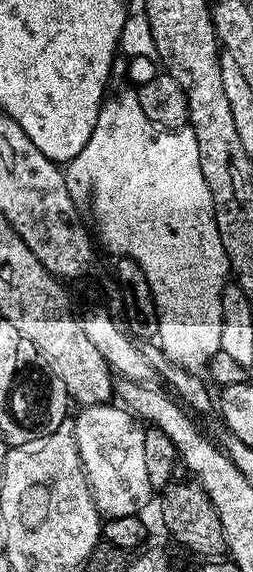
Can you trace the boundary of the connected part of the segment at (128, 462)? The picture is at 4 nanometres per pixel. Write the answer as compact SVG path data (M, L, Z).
M107 402L80 407L77 410L76 419L74 415L76 444L78 445L80 460L84 466L84 476L89 489L92 491L92 500L101 516L109 519L137 514L141 510L139 507L146 506L148 498L154 495L154 488L150 485L150 477L146 477L146 456L142 449L145 428L137 422L133 412L120 405L112 406L111 402Z

